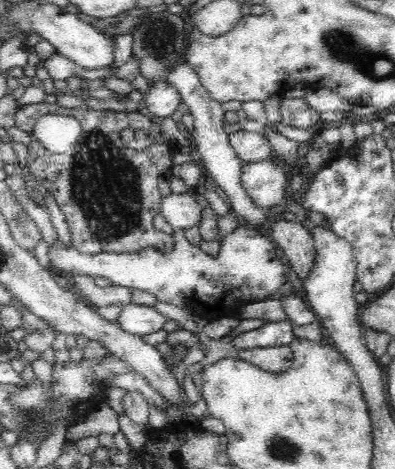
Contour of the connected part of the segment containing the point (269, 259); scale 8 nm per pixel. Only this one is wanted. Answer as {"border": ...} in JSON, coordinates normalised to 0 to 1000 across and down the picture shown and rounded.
{"border":[[[501,405],[491,409],[491,422],[511,437],[511,471],[504,475],[501,495],[509,512],[552,514],[552,531],[542,539],[522,539],[522,531],[486,525],[463,490],[443,490],[435,499],[438,518],[428,529],[400,529],[395,525],[365,525],[339,539],[246,539],[218,544],[200,537],[187,525],[142,516],[124,527],[124,569],[152,584],[177,588],[187,582],[225,586],[228,591],[263,591],[284,610],[309,610],[334,620],[359,620],[390,631],[395,642],[410,642],[410,650],[441,650],[441,659],[461,659],[471,676],[501,676],[501,684],[562,684],[562,676],[592,676],[613,680],[613,657],[623,648],[651,646],[651,642],[678,642],[694,633],[694,625],[734,597],[739,578],[714,531],[686,510],[686,495],[676,486],[651,486],[651,480],[592,480],[592,488],[562,488],[562,461],[542,454],[542,443],[511,420]]]}

